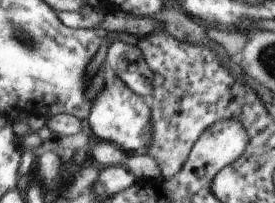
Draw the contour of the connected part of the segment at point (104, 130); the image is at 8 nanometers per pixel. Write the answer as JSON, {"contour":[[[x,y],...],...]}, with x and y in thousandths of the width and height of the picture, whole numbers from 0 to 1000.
{"contour":[[[411,384],[404,404],[378,404],[375,433],[338,483],[335,542],[324,581],[305,596],[309,645],[338,690],[400,700],[455,749],[498,749],[513,729],[538,729],[553,695],[556,611],[549,537],[436,384]]]}

